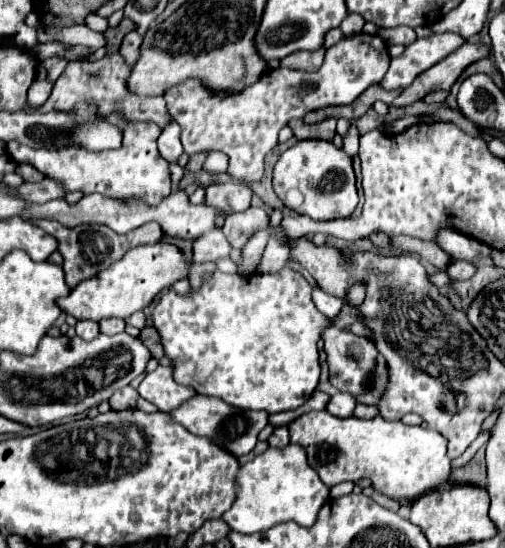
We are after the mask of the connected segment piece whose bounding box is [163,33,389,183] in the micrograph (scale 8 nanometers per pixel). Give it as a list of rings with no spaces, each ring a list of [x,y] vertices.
[[[351,35],[327,49],[325,63],[317,73],[293,69],[267,71],[259,83],[233,95],[219,95],[205,87],[201,79],[187,79],[169,91],[165,101],[171,117],[181,125],[183,153],[195,155],[203,151],[221,151],[229,157],[227,173],[243,183],[259,181],[263,175],[263,157],[277,145],[279,131],[289,119],[303,117],[309,111],[353,103],[369,85],[381,83],[389,67],[389,55],[377,35]]]

